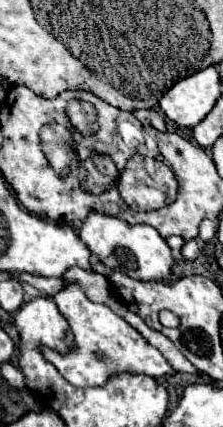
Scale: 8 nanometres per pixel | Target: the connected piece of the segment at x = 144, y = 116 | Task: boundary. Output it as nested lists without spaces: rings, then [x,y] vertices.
[[[147,109],[147,111],[135,111],[135,117],[143,123],[143,125],[151,125],[151,127],[155,127],[155,129],[159,129],[159,131],[165,131],[165,115],[163,115],[163,111],[161,109]]]

